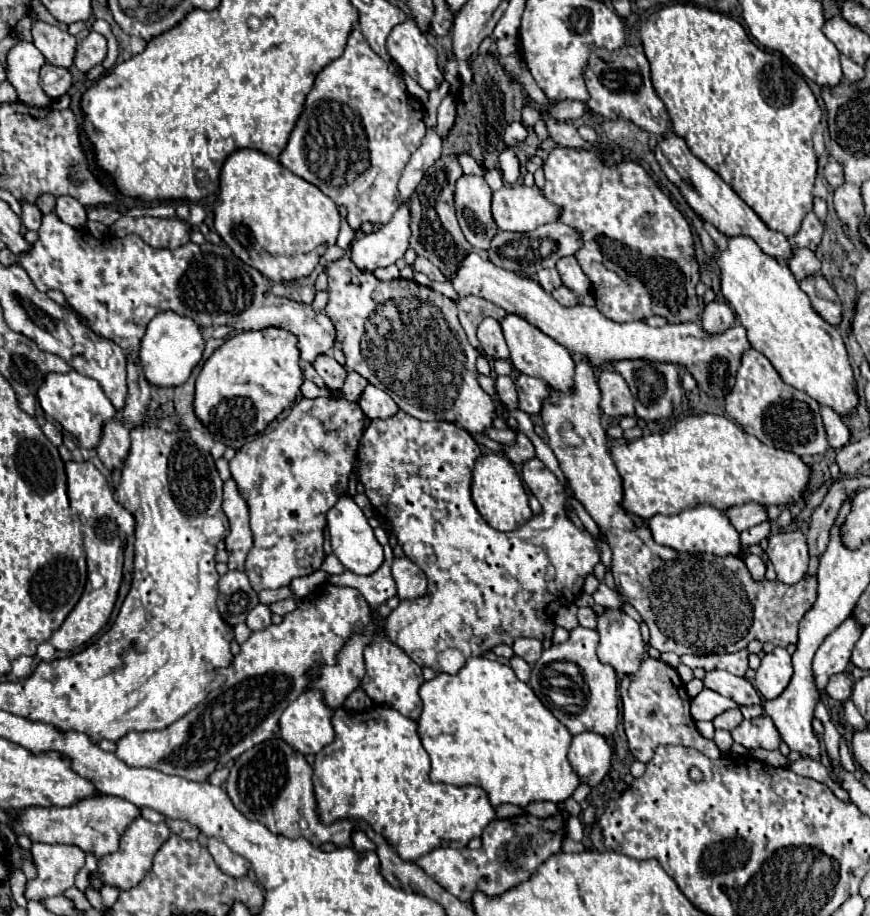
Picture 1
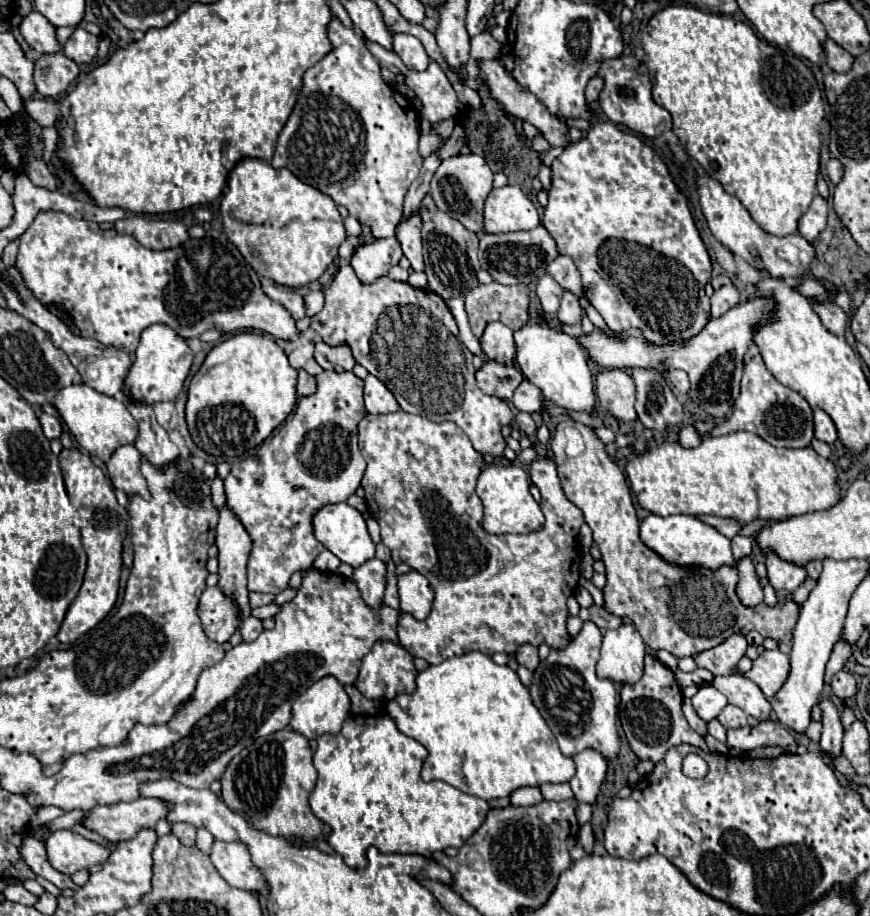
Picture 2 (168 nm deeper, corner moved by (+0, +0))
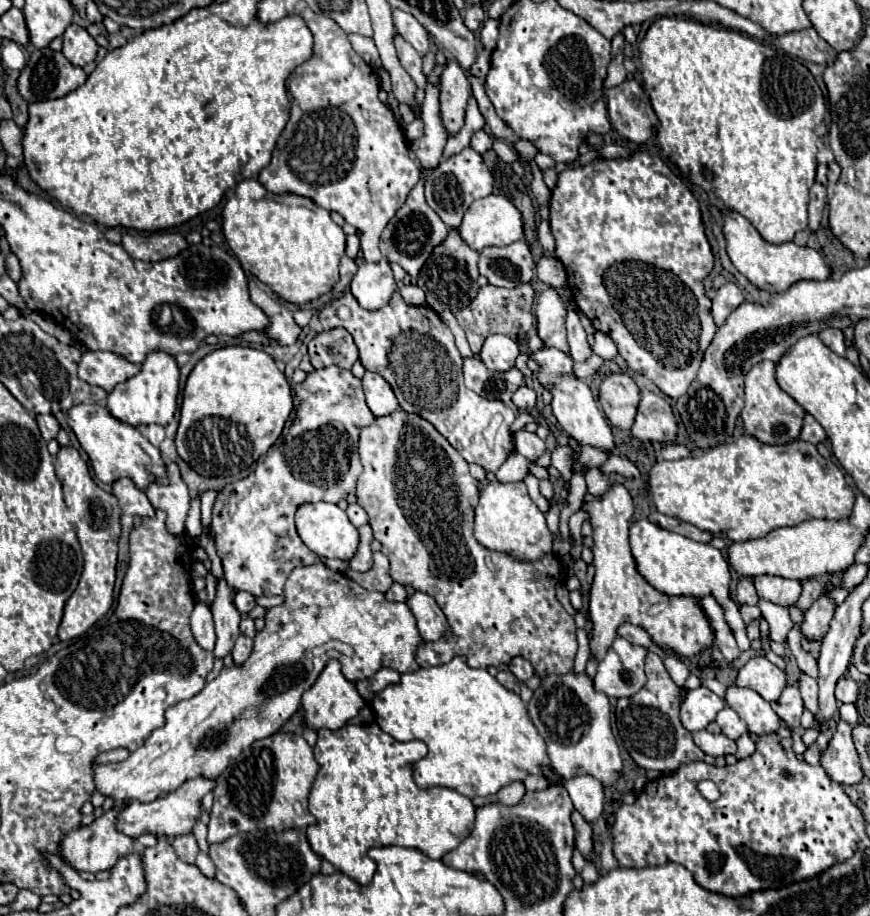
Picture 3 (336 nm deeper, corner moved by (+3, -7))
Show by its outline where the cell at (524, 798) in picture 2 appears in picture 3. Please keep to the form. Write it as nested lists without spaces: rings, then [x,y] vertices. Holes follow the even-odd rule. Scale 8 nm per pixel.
[[[516,781],[516,783],[510,783],[510,785],[506,785],[506,787],[502,787],[500,791],[498,791],[498,801],[500,803],[504,803],[504,805],[508,805],[508,807],[512,807],[512,805],[518,805],[520,801],[522,801],[522,797],[526,795],[526,787],[524,787],[524,783],[520,783],[520,781]]]

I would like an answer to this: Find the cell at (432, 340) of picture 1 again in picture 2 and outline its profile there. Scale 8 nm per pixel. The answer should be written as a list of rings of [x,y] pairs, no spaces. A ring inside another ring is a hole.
[[[341,264],[339,272],[335,274],[331,286],[325,290],[325,306],[319,314],[311,318],[311,328],[321,336],[323,342],[329,346],[339,344],[339,292],[347,292],[341,302],[343,308],[343,342],[347,342],[355,354],[355,360],[363,364],[373,376],[377,376],[397,398],[399,406],[409,414],[425,416],[431,422],[455,422],[471,440],[473,448],[481,454],[501,456],[505,450],[505,440],[501,436],[501,428],[513,420],[513,412],[507,402],[495,396],[483,394],[475,386],[475,368],[473,368],[473,354],[463,346],[459,340],[459,330],[455,324],[453,314],[449,312],[447,304],[429,290],[411,288],[407,282],[395,282],[389,278],[379,278],[379,282],[371,286],[363,286],[349,264]]]

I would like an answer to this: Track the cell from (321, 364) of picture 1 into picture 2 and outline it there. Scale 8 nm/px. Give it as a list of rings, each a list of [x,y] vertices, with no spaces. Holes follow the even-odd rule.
[[[325,342],[315,344],[315,360],[325,370],[353,370],[355,358],[347,344],[329,346]]]

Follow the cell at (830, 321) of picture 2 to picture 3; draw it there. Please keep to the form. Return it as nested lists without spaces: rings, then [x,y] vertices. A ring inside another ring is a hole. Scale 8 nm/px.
[[[824,329],[824,333],[820,333],[820,339],[840,357],[844,357],[846,353],[846,345],[844,345],[844,335],[840,329]]]

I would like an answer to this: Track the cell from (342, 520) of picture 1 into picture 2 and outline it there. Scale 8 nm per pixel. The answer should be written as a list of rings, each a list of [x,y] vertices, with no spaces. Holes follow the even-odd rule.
[[[337,502],[337,504],[327,504],[323,508],[319,508],[313,514],[313,534],[315,538],[327,548],[331,550],[341,562],[351,564],[353,568],[359,568],[367,558],[375,556],[375,544],[369,538],[365,520],[361,516],[359,510],[355,510],[353,506],[349,506],[347,502]]]

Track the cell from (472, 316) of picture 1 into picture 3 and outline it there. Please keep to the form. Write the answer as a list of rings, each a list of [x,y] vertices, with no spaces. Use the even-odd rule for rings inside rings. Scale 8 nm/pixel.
[[[494,285],[480,287],[476,299],[468,307],[464,307],[456,313],[456,319],[468,337],[472,353],[476,355],[480,351],[484,339],[492,333],[502,333],[506,337],[512,337],[516,343],[522,343],[534,323],[532,301],[534,301],[534,291],[530,285],[518,285],[514,289],[502,289],[502,287],[494,287]]]

